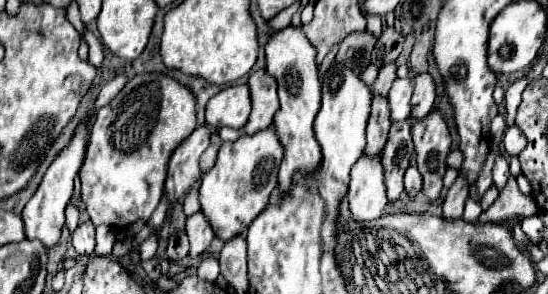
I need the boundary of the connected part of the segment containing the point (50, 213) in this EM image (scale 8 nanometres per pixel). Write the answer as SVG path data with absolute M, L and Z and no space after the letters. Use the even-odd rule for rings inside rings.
M87 113L83 117L83 121L75 127L75 133L69 141L67 147L63 147L63 151L55 157L55 161L51 163L51 167L47 169L39 189L35 191L35 195L29 199L29 203L23 209L23 223L25 223L25 235L29 239L41 239L41 243L45 243L47 249L51 249L61 235L61 229L65 225L65 207L73 195L73 179L79 173L83 161L85 161L85 153L87 153L87 143L89 143L89 131L87 131L87 123L89 123L91 113Z

